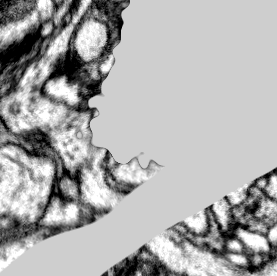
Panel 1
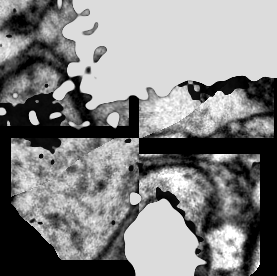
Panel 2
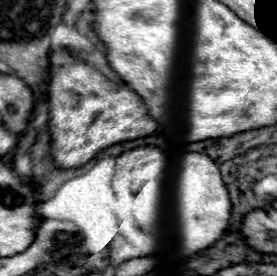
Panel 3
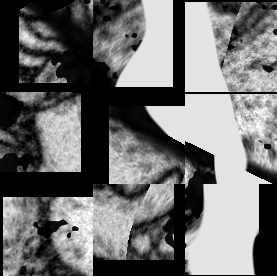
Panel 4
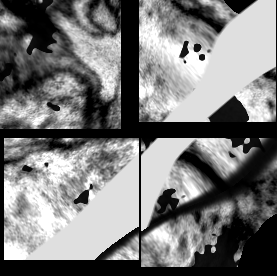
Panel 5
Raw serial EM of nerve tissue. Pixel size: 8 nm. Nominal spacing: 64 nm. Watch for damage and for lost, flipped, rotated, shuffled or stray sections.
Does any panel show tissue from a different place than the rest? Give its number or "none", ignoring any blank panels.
1

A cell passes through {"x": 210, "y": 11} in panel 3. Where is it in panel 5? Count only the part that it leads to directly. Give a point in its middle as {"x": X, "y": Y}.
{"x": 172, "y": 252}

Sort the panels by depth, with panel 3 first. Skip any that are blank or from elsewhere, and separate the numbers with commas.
3, 5, 2, 4

